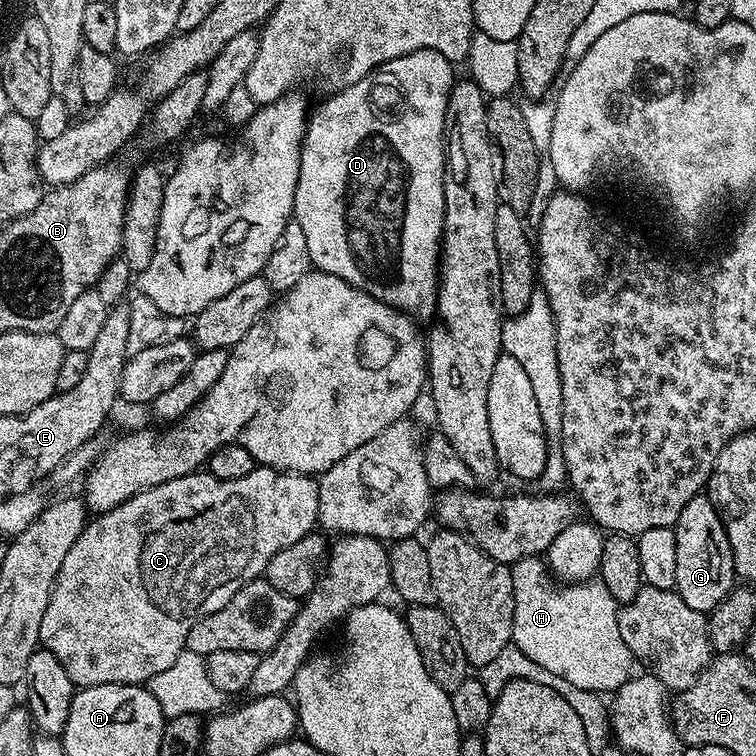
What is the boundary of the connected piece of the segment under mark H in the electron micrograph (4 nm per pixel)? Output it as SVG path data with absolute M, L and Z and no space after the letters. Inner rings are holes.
M527 556L511 565L511 570L514 582L512 644L522 650L526 658L550 670L550 673L566 678L571 685L599 694L611 694L627 682L634 672L634 657L626 642L622 642L622 634L618 634L618 603L600 579L568 582L561 586L554 582L545 561L534 556Z

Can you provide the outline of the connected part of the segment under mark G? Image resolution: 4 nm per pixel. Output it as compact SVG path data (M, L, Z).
M701 494L686 502L674 527L678 542L678 578L674 590L682 598L682 602L690 606L690 610L710 614L738 584L730 538L726 538L726 526L711 500L707 495Z

